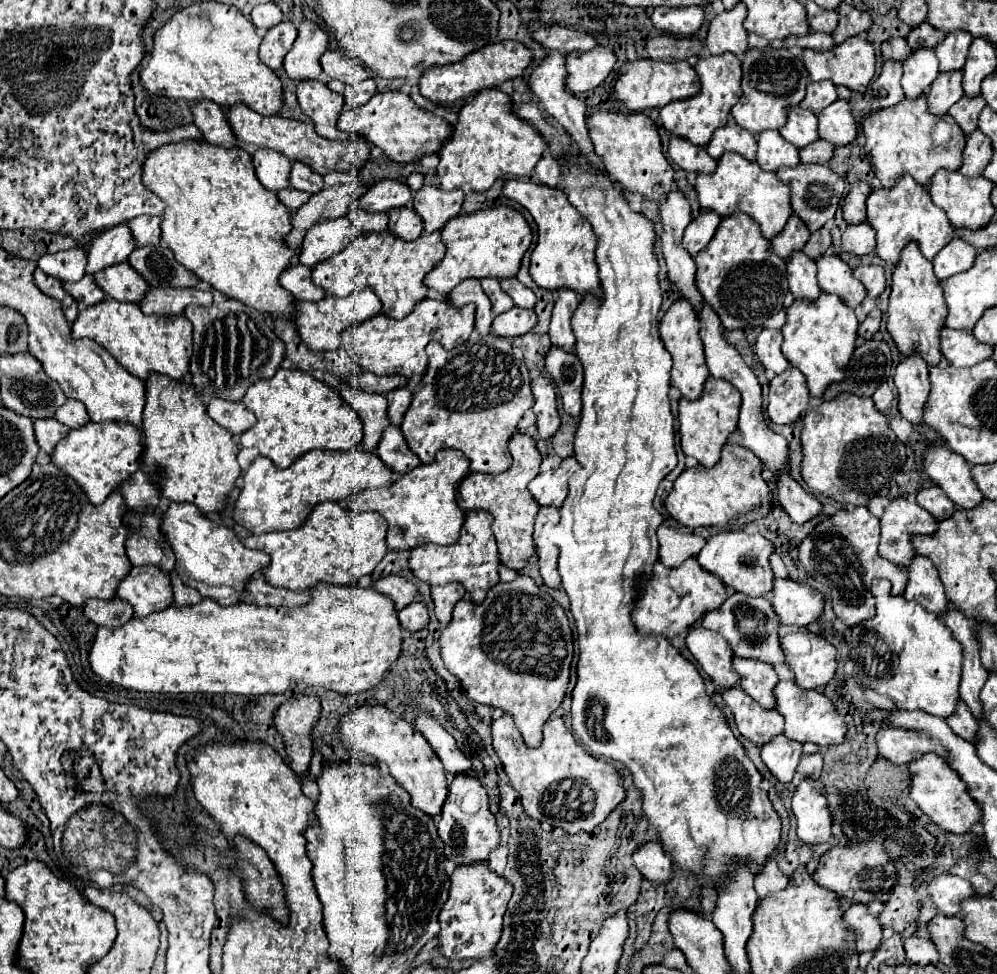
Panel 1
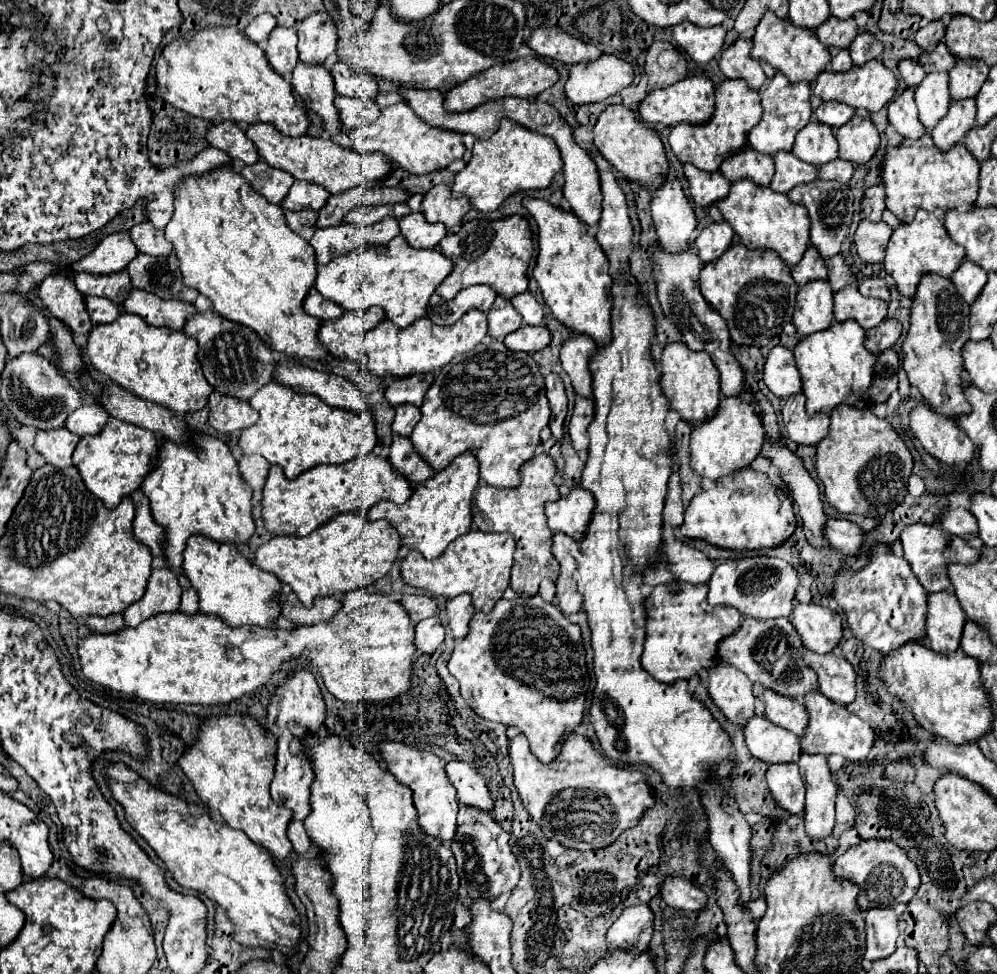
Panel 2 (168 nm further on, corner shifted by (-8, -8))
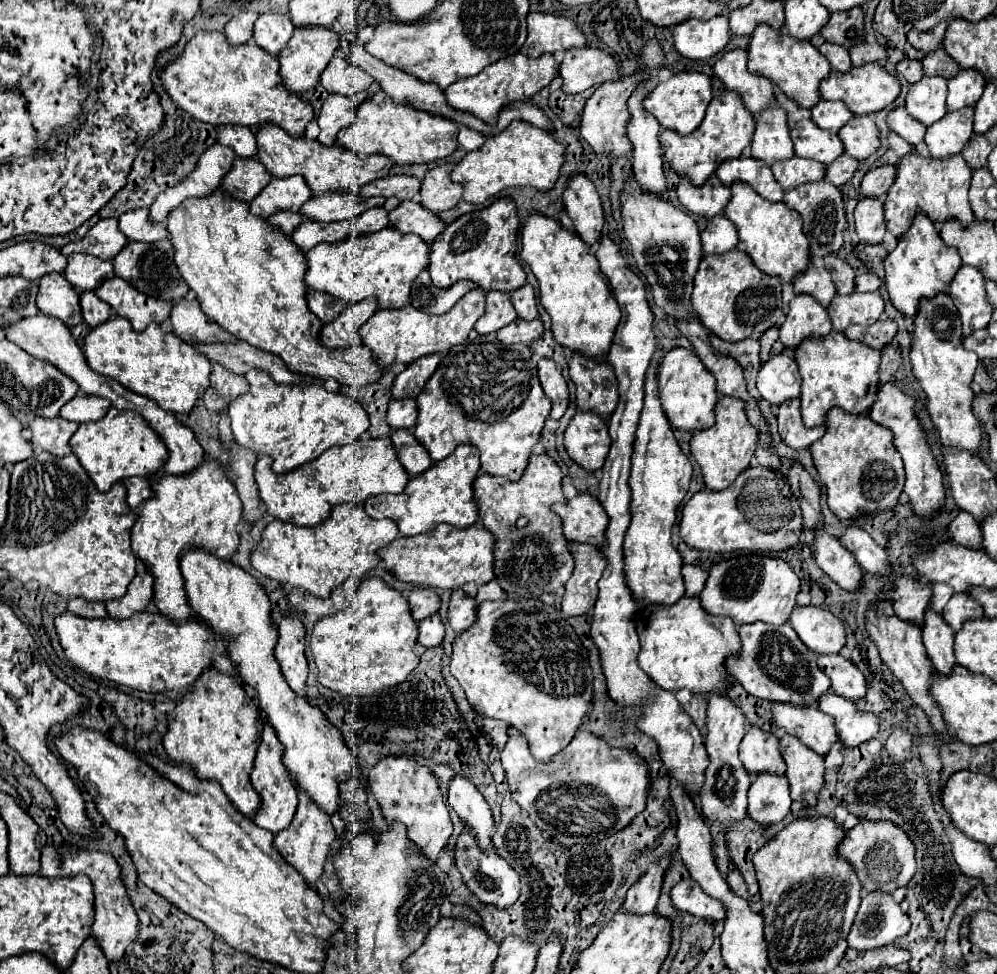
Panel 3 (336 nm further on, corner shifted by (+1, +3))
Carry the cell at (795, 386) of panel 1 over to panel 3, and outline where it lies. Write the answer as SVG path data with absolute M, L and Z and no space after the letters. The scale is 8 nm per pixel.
M799 398L787 400L777 408L777 422L781 440L791 448L809 448L815 440L825 434L825 426L805 428L799 414Z

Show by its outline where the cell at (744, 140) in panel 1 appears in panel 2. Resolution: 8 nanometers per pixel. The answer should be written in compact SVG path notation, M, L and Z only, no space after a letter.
M746 147L746 151L740 151L740 155L726 159L720 173L732 183L738 179L752 179L752 183L768 187L774 177L774 161L768 155L760 155L758 151Z

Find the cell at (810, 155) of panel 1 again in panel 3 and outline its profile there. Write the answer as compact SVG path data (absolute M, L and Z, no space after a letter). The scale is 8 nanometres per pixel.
M843 154L843 156L839 156L839 160L833 160L827 166L827 180L833 182L835 186L843 186L847 180L851 180L857 166L859 166L859 162L855 158Z

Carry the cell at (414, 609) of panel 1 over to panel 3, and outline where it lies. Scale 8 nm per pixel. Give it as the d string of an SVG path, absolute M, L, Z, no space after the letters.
M439 614L435 616L427 616L423 618L419 624L419 644L425 646L425 648L431 648L431 646L439 646L443 636L445 636L445 628L443 628L443 622L439 618Z

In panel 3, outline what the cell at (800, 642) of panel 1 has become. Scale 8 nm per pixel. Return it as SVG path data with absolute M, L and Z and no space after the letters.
M817 654L819 670L831 678L831 690L843 698L857 700L865 694L865 676L857 666L839 654Z

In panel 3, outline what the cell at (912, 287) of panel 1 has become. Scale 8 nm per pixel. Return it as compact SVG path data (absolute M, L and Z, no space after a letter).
M937 292L935 298L919 300L919 310L913 318L911 332L911 370L919 386L927 396L927 412L939 430L941 444L965 448L977 452L981 444L981 424L971 412L971 402L975 392L971 390L971 380L977 368L975 352L967 352L961 346L963 328L959 312L947 292Z

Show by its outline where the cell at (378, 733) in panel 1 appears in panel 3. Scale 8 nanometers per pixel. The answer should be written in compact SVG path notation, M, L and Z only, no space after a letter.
M387 756L379 760L367 778L369 790L381 806L383 816L395 822L403 822L407 826L409 840L413 840L427 858L437 860L439 850L447 844L453 832L453 824L433 770L421 766L415 758L409 756Z

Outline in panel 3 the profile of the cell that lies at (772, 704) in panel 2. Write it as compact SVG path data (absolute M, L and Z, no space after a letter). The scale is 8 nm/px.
M773 704L773 720L785 734L797 736L803 744L825 756L837 742L831 716L817 708L795 708L795 704Z

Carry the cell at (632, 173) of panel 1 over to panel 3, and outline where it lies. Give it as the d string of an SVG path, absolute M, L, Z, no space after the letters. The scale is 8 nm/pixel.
M635 74L635 76L625 78L625 80L605 82L587 100L583 116L581 116L579 132L591 144L591 148L597 154L603 154L603 156L629 156L631 154L631 142L627 138L627 124L631 120L631 114L629 114L629 108L627 108L627 100L633 94L633 90L637 88L639 80L641 78Z

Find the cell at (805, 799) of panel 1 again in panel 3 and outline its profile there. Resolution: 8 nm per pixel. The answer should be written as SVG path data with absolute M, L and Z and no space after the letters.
M791 734L781 736L781 752L787 764L787 778L791 782L793 800L801 802L801 796L807 792L819 794L825 784L823 756L811 752L811 748L803 746L801 740Z

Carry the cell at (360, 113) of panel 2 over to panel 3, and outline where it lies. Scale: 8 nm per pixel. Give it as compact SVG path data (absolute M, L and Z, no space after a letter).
M329 94L327 100L323 102L321 114L317 118L317 124L321 128L319 142L321 144L333 144L337 142L337 134L341 128L349 126L357 116L357 106L349 96L339 96L339 94Z

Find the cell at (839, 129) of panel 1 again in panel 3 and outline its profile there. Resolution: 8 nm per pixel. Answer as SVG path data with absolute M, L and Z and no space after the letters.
M853 116L841 130L839 138L845 146L845 154L865 160L879 148L879 130L871 116Z

